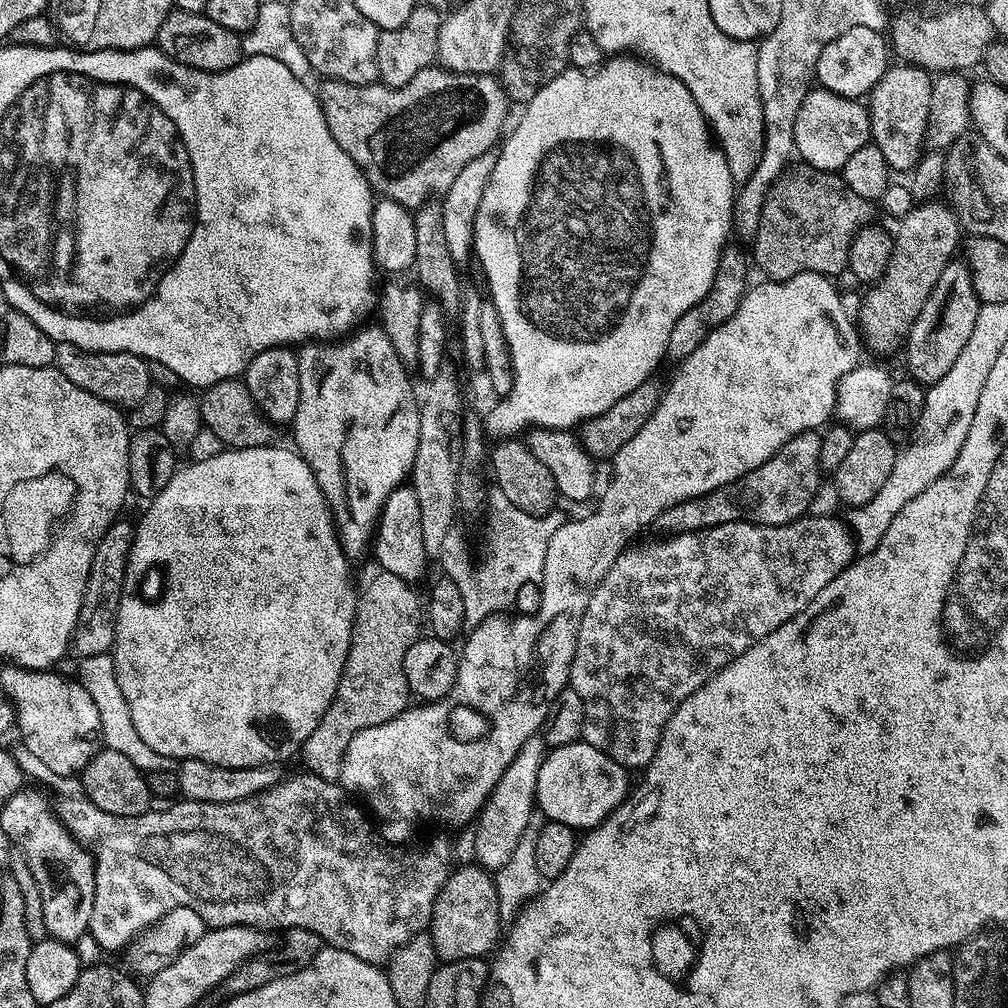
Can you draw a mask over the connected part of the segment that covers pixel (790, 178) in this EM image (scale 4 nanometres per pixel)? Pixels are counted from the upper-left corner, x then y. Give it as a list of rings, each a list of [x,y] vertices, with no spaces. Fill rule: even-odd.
[[[803,162],[793,163],[769,190],[762,206],[757,236],[750,243],[751,259],[755,267],[757,264],[765,272],[768,280],[789,280],[803,272],[818,272],[836,278],[840,271],[843,273],[847,269],[850,246],[860,229],[873,223],[872,208],[874,212],[873,201],[858,198],[858,194],[846,186],[843,175],[823,172]]]

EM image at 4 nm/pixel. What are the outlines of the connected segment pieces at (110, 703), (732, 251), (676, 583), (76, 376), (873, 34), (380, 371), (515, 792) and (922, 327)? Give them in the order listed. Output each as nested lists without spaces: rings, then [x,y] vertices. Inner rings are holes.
[[[108,654],[86,656],[79,663],[79,682],[86,690],[86,694],[90,694],[90,699],[94,701],[94,707],[98,709],[100,738],[103,747],[118,750],[118,754],[130,758],[130,762],[134,762],[134,766],[138,766],[140,771],[145,774],[154,770],[176,772],[178,768],[177,761],[173,760],[171,756],[158,754],[158,750],[150,750],[150,746],[146,746],[146,742],[142,742],[138,730],[134,730],[134,718],[130,718],[130,706],[126,706],[126,698],[122,695],[122,686],[118,686],[115,659]]]
[[[725,247],[721,254],[718,270],[714,274],[714,282],[710,286],[706,298],[702,298],[702,302],[698,302],[694,306],[690,306],[690,310],[686,310],[686,314],[682,314],[682,318],[678,318],[678,322],[674,322],[674,330],[670,334],[670,342],[668,343],[667,359],[669,361],[679,362],[690,354],[694,354],[694,350],[698,350],[698,346],[702,346],[702,342],[706,342],[708,335],[718,326],[722,326],[722,322],[734,318],[734,310],[738,310],[744,293],[750,287],[750,281],[748,281],[750,260],[743,247],[732,247]]]
[[[805,514],[789,524],[730,522],[697,532],[677,532],[657,544],[637,543],[625,548],[594,590],[578,626],[568,679],[582,698],[582,739],[624,768],[647,768],[674,710],[738,654],[766,638],[770,630],[778,630],[782,622],[790,622],[822,586],[852,563],[858,549],[847,523],[832,516],[812,515]]]
[[[57,343],[54,366],[74,386],[82,386],[90,394],[116,405],[121,410],[131,410],[146,398],[154,383],[147,369],[148,361],[129,352],[87,352],[73,344]]]
[[[865,26],[855,27],[834,38],[819,55],[815,83],[839,96],[860,100],[867,97],[882,74],[886,74],[890,67],[888,56],[890,44],[883,31]]]
[[[361,327],[359,330],[353,331],[343,342],[308,342],[299,349],[298,370],[300,377],[298,378],[298,386],[300,393],[298,394],[298,414],[294,414],[290,425],[292,436],[296,439],[295,451],[299,452],[302,459],[310,466],[310,470],[328,502],[328,507],[332,510],[332,519],[336,526],[336,535],[340,538],[342,550],[352,562],[356,562],[356,559],[367,548],[369,551],[374,540],[376,525],[380,519],[380,510],[384,507],[388,495],[396,488],[401,487],[411,477],[414,458],[418,454],[418,436],[420,434],[420,400],[418,399],[418,392],[416,396],[415,390],[412,389],[412,380],[408,377],[409,369],[402,362],[402,358],[398,358],[398,350],[394,350],[394,346],[388,335],[385,334],[383,327],[375,327]]]
[[[537,734],[528,739],[514,754],[514,762],[506,766],[502,778],[488,795],[488,801],[481,808],[479,816],[474,821],[476,833],[472,836],[472,848],[476,851],[475,863],[495,874],[506,862],[518,846],[519,839],[523,837],[527,823],[530,822],[536,808],[536,787],[538,786],[538,770],[542,766],[546,755],[546,745],[543,735]]]
[[[960,258],[949,260],[942,274],[938,274],[938,282],[934,282],[934,290],[930,290],[930,298],[926,298],[926,306],[922,306],[918,318],[912,323],[912,329],[908,331],[907,375],[925,386],[941,380],[950,366],[954,366],[958,354],[962,354],[966,342],[970,342],[970,333],[974,331],[974,322],[978,322],[980,306],[967,263]]]

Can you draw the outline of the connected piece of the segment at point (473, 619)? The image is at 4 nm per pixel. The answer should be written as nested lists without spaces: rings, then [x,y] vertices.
[[[497,486],[487,493],[487,512],[486,546],[476,568],[472,568],[466,538],[456,526],[447,532],[436,557],[443,575],[448,576],[462,593],[463,606],[466,609],[464,624],[470,630],[486,618],[513,607],[520,585],[539,584],[544,576],[546,549],[552,534],[547,519],[519,510]]]

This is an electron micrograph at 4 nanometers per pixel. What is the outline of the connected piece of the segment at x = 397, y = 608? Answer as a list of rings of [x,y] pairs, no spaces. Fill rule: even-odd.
[[[383,570],[359,593],[356,601],[356,621],[352,627],[352,645],[338,682],[332,704],[318,722],[314,734],[306,738],[302,749],[304,764],[313,776],[339,781],[342,758],[350,738],[370,726],[390,722],[410,704],[410,693],[403,665],[406,650],[417,640],[422,628],[422,602],[416,598],[411,583],[398,574]]]

